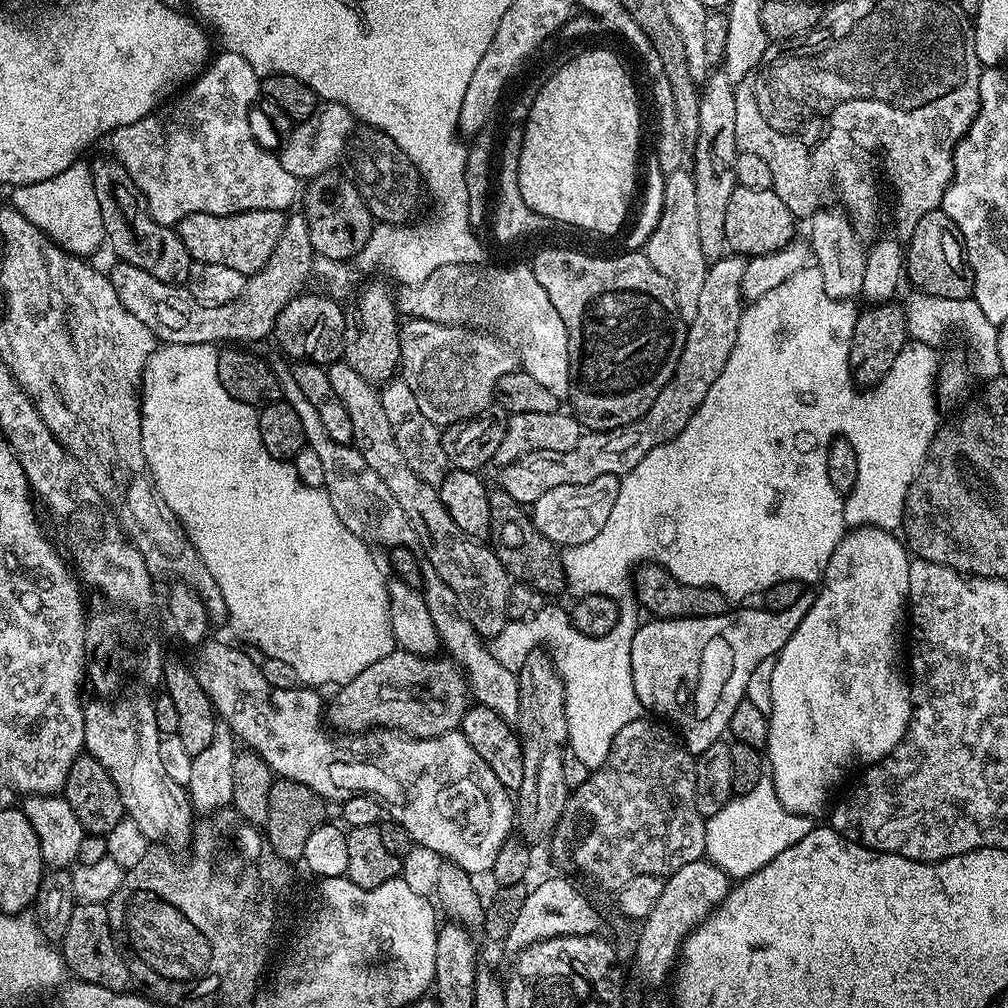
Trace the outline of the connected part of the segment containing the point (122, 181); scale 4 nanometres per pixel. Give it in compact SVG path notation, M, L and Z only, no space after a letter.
M117 167L115 171L116 189L113 192L100 190L97 194L107 243L112 243L113 250L120 255L117 257L123 263L138 266L138 270L146 270L146 274L154 274L158 282L187 285L194 261L186 246L182 246L182 238L175 227L154 222L148 212L146 198L138 190L134 178L130 178L124 168Z

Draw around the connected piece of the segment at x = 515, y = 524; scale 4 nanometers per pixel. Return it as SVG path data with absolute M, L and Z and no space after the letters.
M493 487L489 491L488 497L490 498L491 518L489 533L491 539L494 538L492 544L496 557L502 562L509 577L517 583L530 585L550 596L560 591L563 593L567 587L567 580L563 555L559 547L536 529L527 509L516 499L511 498L503 488Z

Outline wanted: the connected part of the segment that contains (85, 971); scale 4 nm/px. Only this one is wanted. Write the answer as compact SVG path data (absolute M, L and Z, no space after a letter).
M77 903L76 909L70 914L70 926L66 926L62 955L67 971L71 975L73 972L77 981L102 986L115 992L129 991L128 963L124 961L116 935L112 933L108 910L104 904Z

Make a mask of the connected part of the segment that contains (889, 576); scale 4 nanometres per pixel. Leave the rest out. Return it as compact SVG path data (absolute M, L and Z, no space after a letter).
M886 528L851 529L834 550L833 557L830 558L829 565L826 566L822 579L823 586L824 589L819 589L816 592L814 606L810 606L806 618L802 618L798 630L794 630L794 634L790 634L790 642L786 642L786 646L782 646L780 655L775 657L774 678L770 681L774 702L772 703L772 715L768 717L768 742L766 745L766 760L770 765L770 779L778 794L778 800L782 802L782 806L786 806L786 810L813 818L819 817L818 814L824 807L826 807L825 809L829 807L830 801L837 795L836 787L856 767L859 769L861 765L876 764L882 758L886 758L898 746L898 742L902 742L908 729L908 723L912 720L914 707L910 680L906 675L906 664L905 661L904 664L900 661L900 651L903 648L905 651L906 648L906 609L909 607L908 591L910 590L910 552L905 541Z

